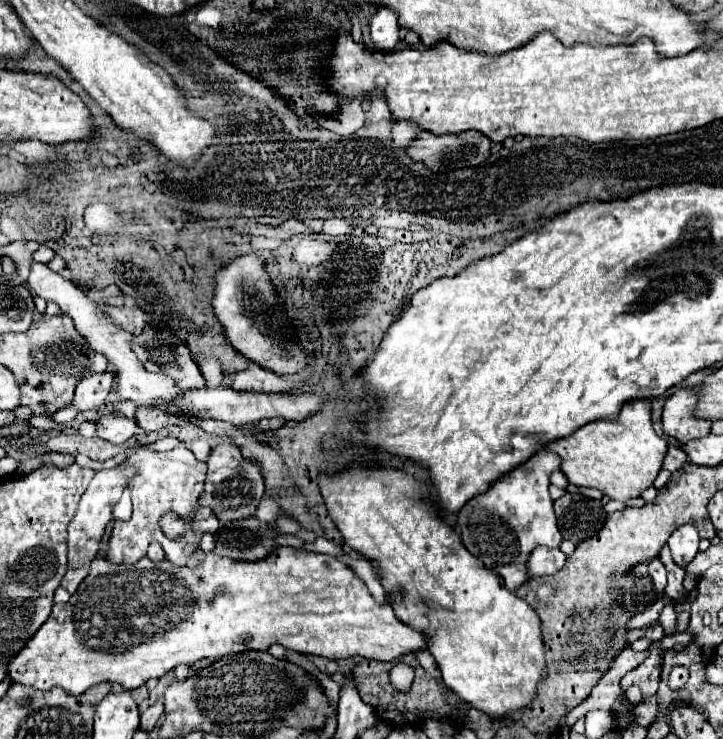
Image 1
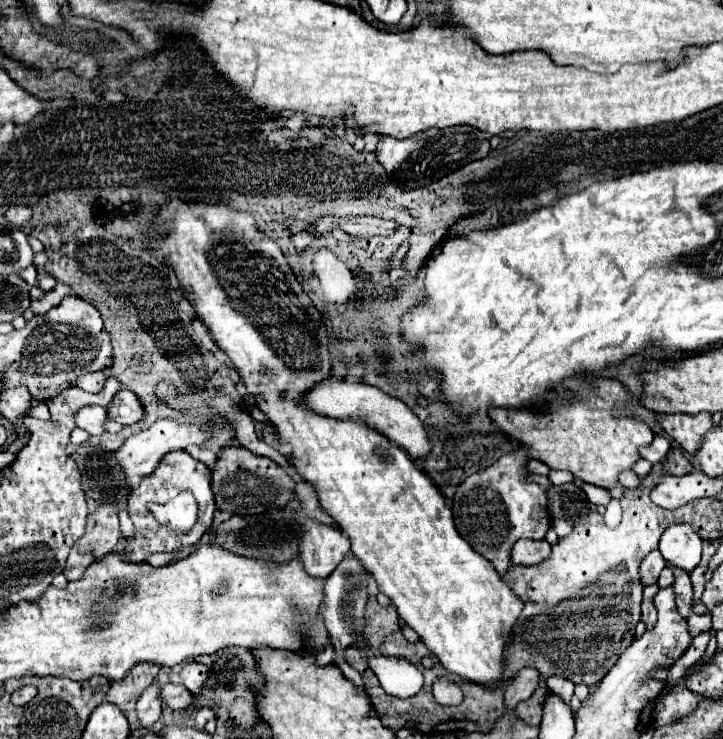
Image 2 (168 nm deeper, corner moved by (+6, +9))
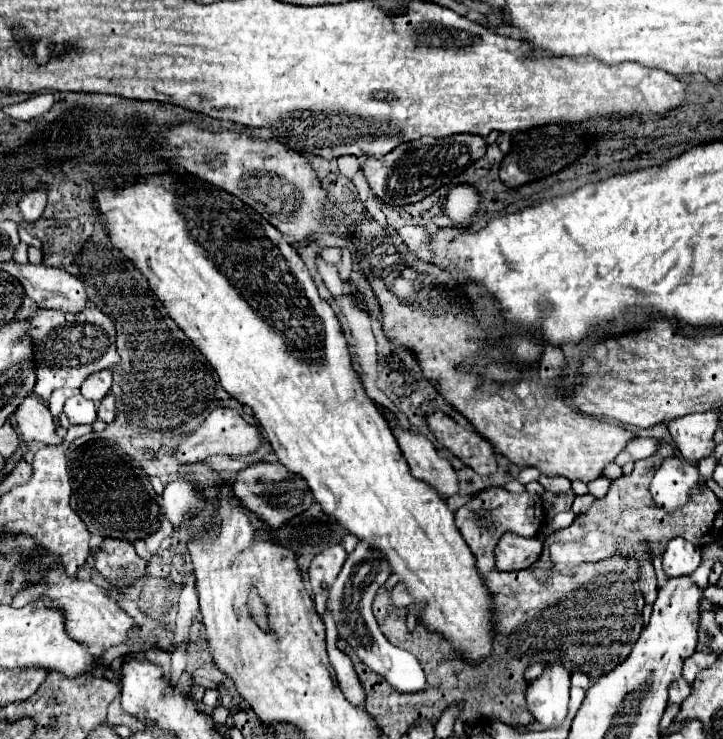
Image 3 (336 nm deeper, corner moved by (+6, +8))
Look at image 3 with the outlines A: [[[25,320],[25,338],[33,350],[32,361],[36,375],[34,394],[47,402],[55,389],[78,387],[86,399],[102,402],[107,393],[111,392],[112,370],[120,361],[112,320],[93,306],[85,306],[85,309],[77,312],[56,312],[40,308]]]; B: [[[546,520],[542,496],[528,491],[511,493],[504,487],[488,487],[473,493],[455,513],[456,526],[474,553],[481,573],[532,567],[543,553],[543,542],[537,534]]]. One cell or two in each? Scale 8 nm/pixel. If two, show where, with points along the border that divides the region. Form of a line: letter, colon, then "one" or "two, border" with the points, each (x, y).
A: two, border (111, 371), (104, 368), (92, 372), (83, 380), (79, 388)
B: two, border (536, 536), (528, 537), (507, 532), (497, 542), (494, 549), (496, 569)

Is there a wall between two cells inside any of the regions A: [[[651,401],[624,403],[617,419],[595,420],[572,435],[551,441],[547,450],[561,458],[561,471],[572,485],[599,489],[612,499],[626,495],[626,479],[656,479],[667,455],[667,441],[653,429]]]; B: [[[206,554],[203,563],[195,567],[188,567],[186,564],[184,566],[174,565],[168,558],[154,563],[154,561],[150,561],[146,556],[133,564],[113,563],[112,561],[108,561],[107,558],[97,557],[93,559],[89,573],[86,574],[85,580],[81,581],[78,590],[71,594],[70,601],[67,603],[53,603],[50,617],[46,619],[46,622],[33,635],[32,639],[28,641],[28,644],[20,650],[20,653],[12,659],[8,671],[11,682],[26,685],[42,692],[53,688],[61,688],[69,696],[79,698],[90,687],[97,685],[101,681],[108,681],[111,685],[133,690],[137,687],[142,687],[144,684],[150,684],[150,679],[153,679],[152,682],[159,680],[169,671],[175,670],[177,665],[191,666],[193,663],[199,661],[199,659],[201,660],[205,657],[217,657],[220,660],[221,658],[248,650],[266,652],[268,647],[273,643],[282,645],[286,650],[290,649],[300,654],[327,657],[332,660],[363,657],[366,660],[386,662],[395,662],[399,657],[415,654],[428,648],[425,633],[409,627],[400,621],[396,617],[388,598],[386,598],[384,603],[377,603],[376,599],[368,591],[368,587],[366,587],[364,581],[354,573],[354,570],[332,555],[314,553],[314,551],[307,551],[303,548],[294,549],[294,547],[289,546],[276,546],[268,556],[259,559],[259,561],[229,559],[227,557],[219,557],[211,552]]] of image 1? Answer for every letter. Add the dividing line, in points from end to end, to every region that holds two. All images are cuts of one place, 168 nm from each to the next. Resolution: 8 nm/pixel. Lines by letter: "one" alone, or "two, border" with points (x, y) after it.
A: one
B: one

